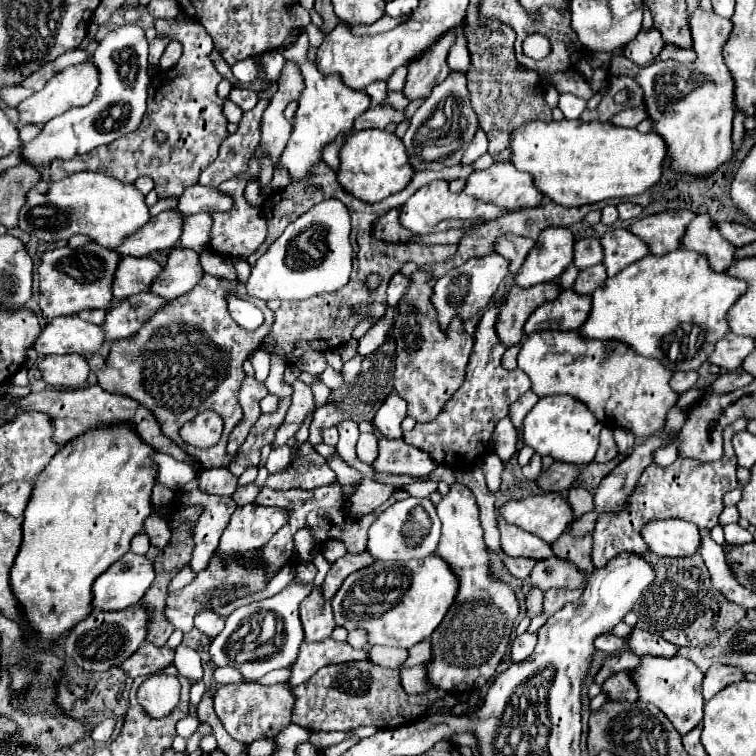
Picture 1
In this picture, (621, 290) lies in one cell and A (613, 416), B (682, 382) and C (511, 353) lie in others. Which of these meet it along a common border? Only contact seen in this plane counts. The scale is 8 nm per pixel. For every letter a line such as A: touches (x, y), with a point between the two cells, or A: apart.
A: touches (628, 345)
B: touches (685, 370)
C: apart

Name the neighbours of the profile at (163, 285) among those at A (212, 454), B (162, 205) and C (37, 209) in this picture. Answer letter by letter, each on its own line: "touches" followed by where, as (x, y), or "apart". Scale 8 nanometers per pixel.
A: touches (190, 290)
B: apart
C: apart

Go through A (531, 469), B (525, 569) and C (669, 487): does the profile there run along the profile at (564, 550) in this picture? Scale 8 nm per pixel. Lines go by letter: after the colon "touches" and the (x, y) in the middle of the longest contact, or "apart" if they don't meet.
A: apart
B: apart
C: touches (591, 553)

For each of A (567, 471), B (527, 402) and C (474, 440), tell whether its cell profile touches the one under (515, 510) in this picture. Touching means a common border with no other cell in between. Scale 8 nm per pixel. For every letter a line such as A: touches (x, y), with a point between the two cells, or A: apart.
A: touches (553, 491)
B: apart
C: apart

